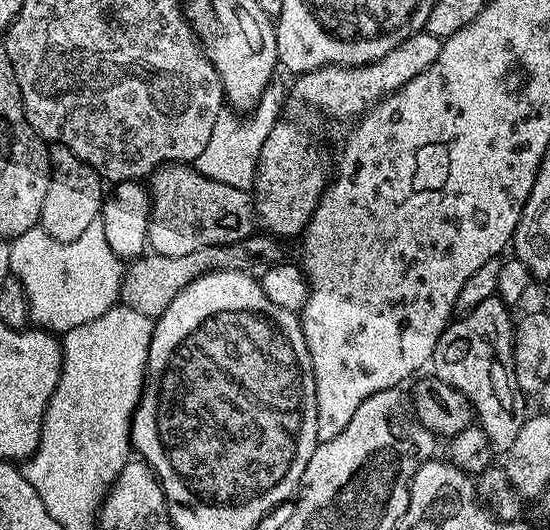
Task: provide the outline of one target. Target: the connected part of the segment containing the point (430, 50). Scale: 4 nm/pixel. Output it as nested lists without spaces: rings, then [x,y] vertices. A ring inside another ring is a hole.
[[[425,30],[412,34],[396,50],[388,50],[384,58],[371,64],[346,68],[329,64],[311,72],[301,73],[284,96],[280,119],[272,126],[272,134],[260,146],[260,158],[254,175],[252,199],[257,223],[267,233],[279,238],[301,237],[332,179],[332,156],[322,149],[318,132],[326,120],[350,120],[367,112],[371,106],[390,96],[400,86],[412,82],[416,74],[428,70],[436,62],[442,40]]]

